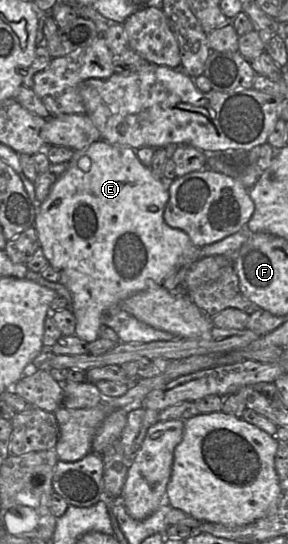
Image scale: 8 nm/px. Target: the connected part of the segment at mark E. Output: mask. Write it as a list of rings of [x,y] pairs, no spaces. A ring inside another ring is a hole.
[[[101,139],[93,142],[82,150],[74,151],[74,154],[67,164],[67,169],[63,175],[53,184],[47,198],[40,204],[40,210],[36,215],[34,227],[37,231],[40,241],[40,247],[44,256],[59,274],[59,283],[64,285],[72,296],[71,311],[76,319],[75,335],[87,343],[96,340],[99,337],[100,328],[103,326],[104,314],[113,307],[120,307],[120,303],[133,294],[143,291],[151,285],[161,285],[167,275],[177,266],[192,264],[198,259],[213,255],[232,256],[235,260],[236,254],[242,245],[252,235],[247,226],[243,226],[238,232],[223,238],[212,244],[197,247],[193,245],[188,235],[178,229],[172,228],[166,224],[163,218],[165,206],[169,199],[169,190],[162,184],[161,180],[154,177],[150,167],[144,166],[136,155],[136,151],[128,146],[111,144]]]

